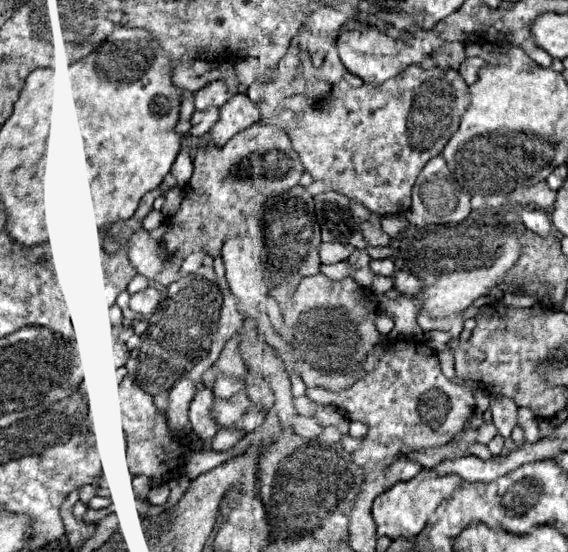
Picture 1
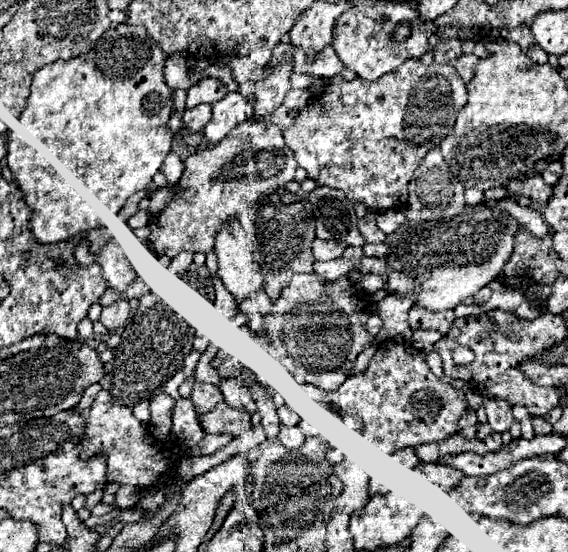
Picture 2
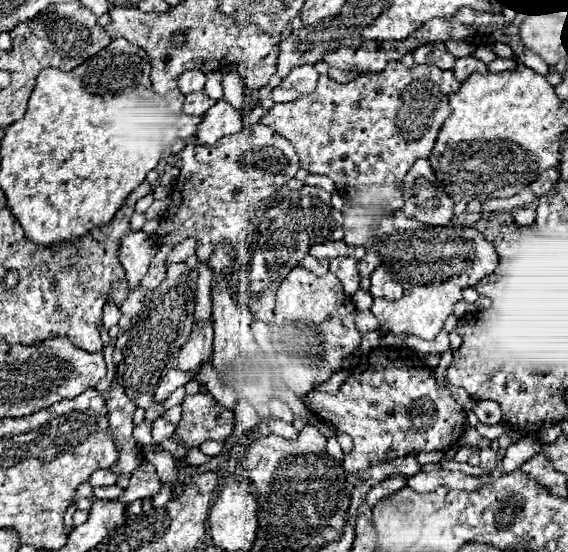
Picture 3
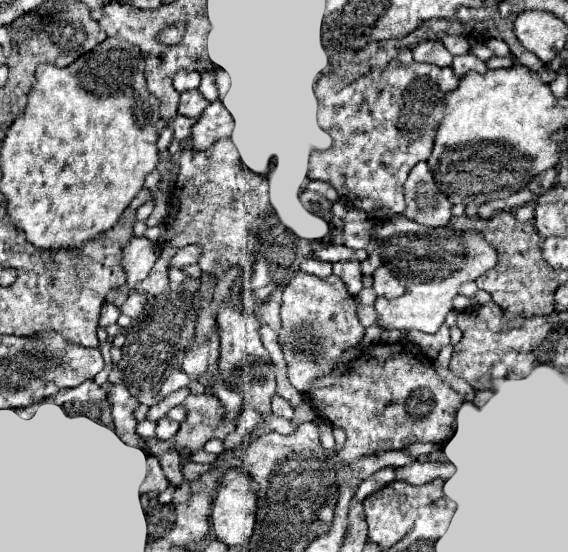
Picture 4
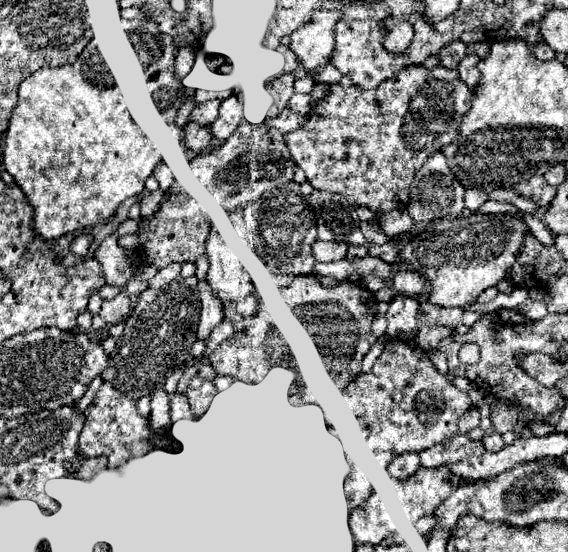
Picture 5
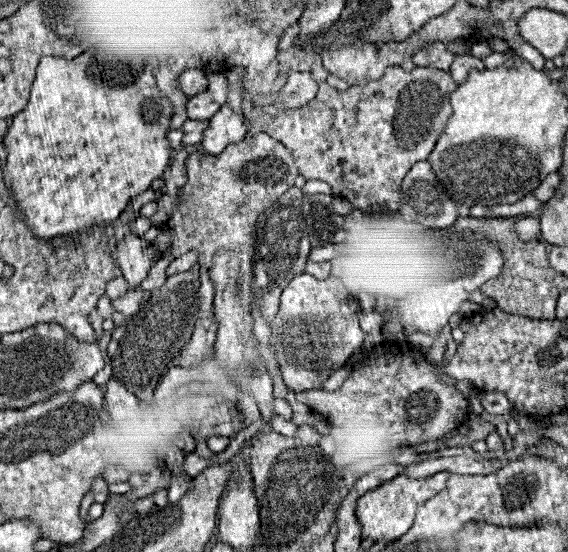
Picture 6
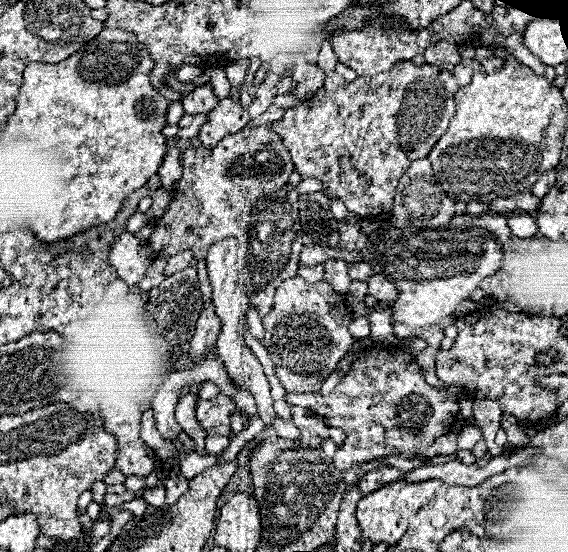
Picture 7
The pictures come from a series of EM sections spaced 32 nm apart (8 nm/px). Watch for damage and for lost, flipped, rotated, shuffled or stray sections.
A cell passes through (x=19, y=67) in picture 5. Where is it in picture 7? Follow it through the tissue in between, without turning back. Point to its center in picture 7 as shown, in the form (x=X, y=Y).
(x=47, y=25)

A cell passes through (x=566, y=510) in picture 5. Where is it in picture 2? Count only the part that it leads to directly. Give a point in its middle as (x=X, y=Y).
(x=542, y=486)

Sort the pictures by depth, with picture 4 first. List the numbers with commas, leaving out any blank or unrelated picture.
4, 3, 6, 7, 1, 2, 5

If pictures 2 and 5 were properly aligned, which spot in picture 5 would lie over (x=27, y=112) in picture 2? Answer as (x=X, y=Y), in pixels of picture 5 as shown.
(x=15, y=120)

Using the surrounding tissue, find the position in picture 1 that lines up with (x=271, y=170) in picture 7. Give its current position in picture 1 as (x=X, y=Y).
(x=282, y=170)

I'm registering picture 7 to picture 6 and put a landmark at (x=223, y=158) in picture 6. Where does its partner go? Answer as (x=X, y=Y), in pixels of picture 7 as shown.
(x=219, y=150)

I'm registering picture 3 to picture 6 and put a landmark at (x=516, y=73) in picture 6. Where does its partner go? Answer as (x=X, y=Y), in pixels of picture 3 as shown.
(x=519, y=78)

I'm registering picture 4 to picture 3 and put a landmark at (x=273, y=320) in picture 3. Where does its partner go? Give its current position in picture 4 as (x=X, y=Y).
(x=279, y=323)

